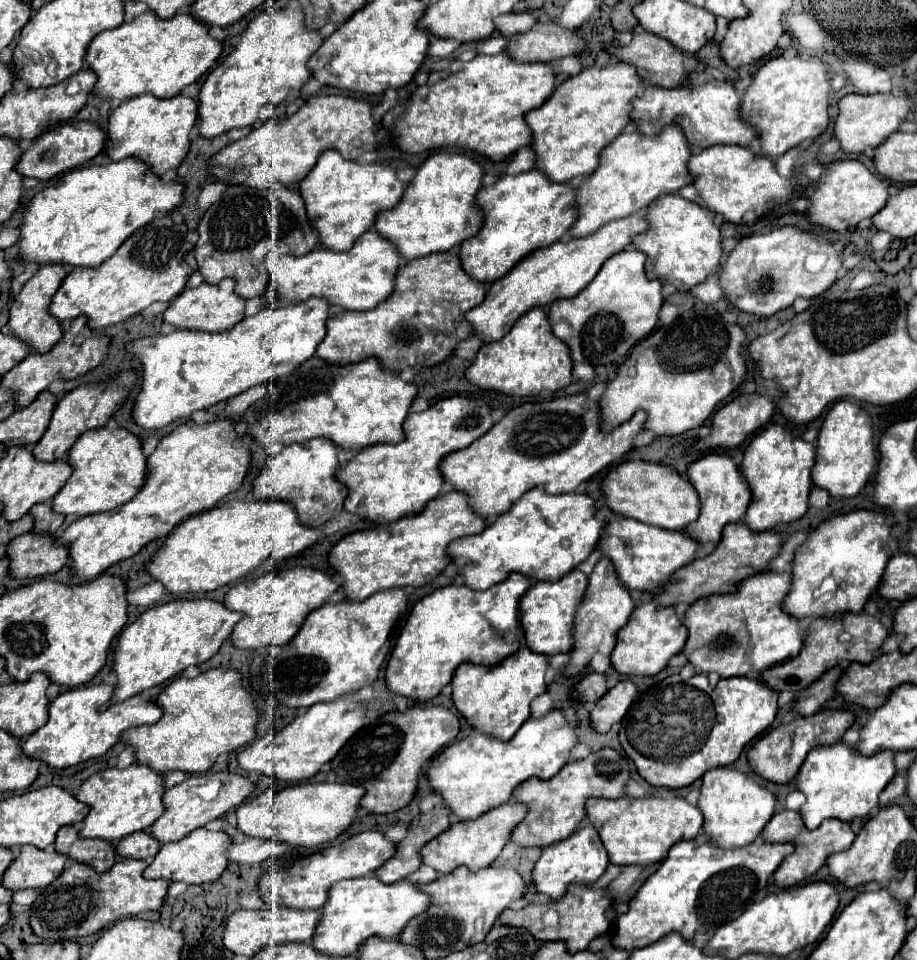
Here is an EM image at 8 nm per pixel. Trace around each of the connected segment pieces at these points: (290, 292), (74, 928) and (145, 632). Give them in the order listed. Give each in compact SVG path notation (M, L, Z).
M376 230L362 234L362 240L348 252L332 252L318 248L306 256L282 256L272 272L272 282L266 292L270 304L304 302L312 296L322 296L330 304L344 310L372 310L394 292L396 272L402 256L394 242L380 236Z
M120 858L112 870L102 874L82 862L68 864L58 880L40 890L40 896L32 904L30 926L34 934L46 942L74 940L90 936L126 916L144 910L160 910L168 894L168 882L146 880L142 876L146 868L148 862L138 858Z
M172 600L146 610L132 622L118 638L114 672L118 674L118 684L112 702L122 702L134 694L148 690L150 686L162 684L186 670L192 664L202 664L212 658L224 640L230 638L234 626L244 616L240 612L228 610L216 600Z

